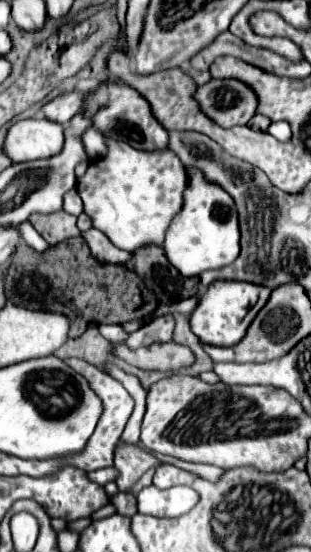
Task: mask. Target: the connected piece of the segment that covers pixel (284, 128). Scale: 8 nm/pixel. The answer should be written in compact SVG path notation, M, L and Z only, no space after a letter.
M284 121L270 123L270 127L268 127L268 133L270 133L272 137L278 137L278 141L290 141L290 137L292 137L290 125L288 125L288 123L284 123Z

